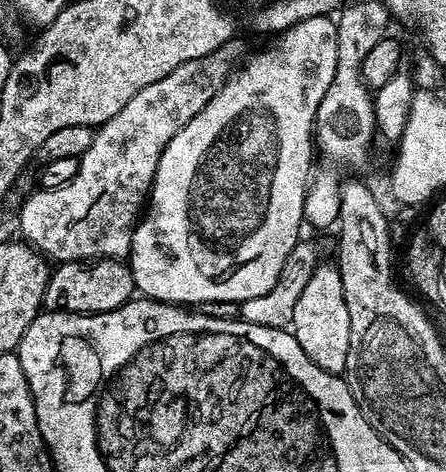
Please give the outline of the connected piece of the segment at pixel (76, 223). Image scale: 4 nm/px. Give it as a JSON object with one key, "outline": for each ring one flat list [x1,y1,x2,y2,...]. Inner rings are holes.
{"outline":[[234,38,223,42,223,46,219,46,217,50,211,50,211,54,207,54,203,58,195,58,191,62,183,62,183,66,175,66,175,70,171,70,171,74,167,74,167,78,159,78,159,82,151,82,151,86,143,86,143,90,139,90,139,94,135,94,135,98,131,98,127,102,127,106,123,106,123,110,119,110,119,114,115,114,115,118,111,118,108,124,102,124,94,131,93,141,89,149,79,157,77,165,77,173,75,178,71,178,71,182,67,182,58,188,41,188,33,192,21,204,21,232,24,243,36,248,42,256,53,262,64,262,66,260,119,260,124,261,131,250,131,242,133,241,133,230,139,223,139,217,142,215,143,209,146,207,149,194,153,190,153,179,155,178,155,170,159,158,163,154,165,147,171,142,171,138,175,138,175,134,179,134,179,130,183,126,187,126,187,122,191,122,191,118,195,118,195,114,199,114,199,110,203,110,203,106,207,106,207,102,211,102,211,98,216,92,225,85,225,81,229,79,234,71,235,63,233,60,240,61,246,55,245,44,240,38]]}

